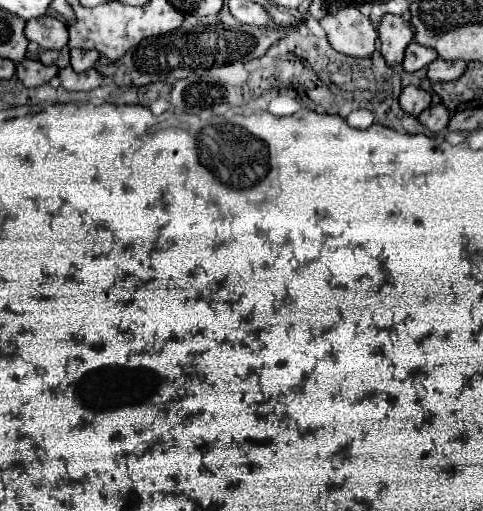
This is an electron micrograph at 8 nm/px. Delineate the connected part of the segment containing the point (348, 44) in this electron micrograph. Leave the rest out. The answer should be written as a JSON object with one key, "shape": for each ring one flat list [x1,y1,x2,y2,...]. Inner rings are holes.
{"shape":[[342,8,342,12,324,16,320,26,324,28,330,46,342,54,366,58,376,50,374,42,378,32,370,18,360,14,356,8]]}

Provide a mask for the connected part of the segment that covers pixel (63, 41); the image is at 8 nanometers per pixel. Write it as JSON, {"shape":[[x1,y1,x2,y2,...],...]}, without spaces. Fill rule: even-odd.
{"shape":[[42,16,38,20,26,22,26,38,36,42,42,50,60,50,68,44,68,28,62,20,54,16]]}

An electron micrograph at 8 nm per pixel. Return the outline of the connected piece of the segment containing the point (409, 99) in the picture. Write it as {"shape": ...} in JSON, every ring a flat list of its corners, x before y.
{"shape":[[406,86,402,88,402,94,400,94,400,106,404,112,412,116,420,116,420,112,430,106,430,94,422,88]]}

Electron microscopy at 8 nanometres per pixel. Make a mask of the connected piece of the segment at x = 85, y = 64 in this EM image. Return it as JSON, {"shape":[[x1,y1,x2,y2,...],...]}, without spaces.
{"shape":[[74,48,70,52,70,56,72,56,72,68,76,72,84,72,84,70,92,68,96,64,96,60,100,58,98,50,82,50,82,48]]}

